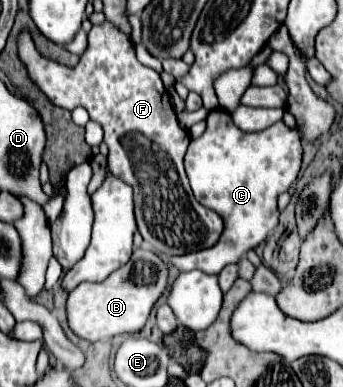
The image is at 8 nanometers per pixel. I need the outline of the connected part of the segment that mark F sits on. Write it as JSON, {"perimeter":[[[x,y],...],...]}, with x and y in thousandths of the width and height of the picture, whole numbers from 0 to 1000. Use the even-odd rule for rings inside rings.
{"perimeter":[[[306,52],[300,62],[271,62],[271,72],[254,88],[254,134],[230,155],[219,176],[201,176],[190,165],[172,165],[160,155],[143,155],[120,145],[96,114],[90,83],[61,78],[50,93],[50,145],[79,176],[79,191],[102,222],[172,279],[213,284],[219,274],[242,274],[259,289],[259,305],[283,320],[294,320],[306,357],[300,367],[318,382],[318,434],[329,455],[347,455],[359,470],[370,470],[388,486],[388,517],[394,517],[394,568],[399,589],[417,610],[417,620],[458,651],[481,661],[528,661],[551,651],[574,651],[586,641],[615,641],[638,620],[650,599],[650,563],[586,532],[557,486],[551,465],[534,439],[534,403],[551,377],[551,346],[522,326],[510,284],[499,274],[493,243],[464,202],[464,191],[429,171],[417,171],[394,150],[394,119],[376,103],[370,88],[335,78],[335,62]]]}

